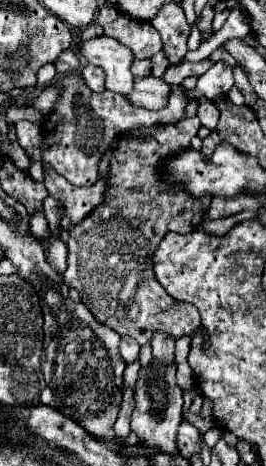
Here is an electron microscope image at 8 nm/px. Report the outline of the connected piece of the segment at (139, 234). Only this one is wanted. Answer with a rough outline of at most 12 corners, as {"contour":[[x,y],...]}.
{"contour":[[198,116],[120,138],[106,204],[70,230],[64,282],[94,318],[150,344],[198,310],[156,280],[168,232],[210,198],[164,186]]}

